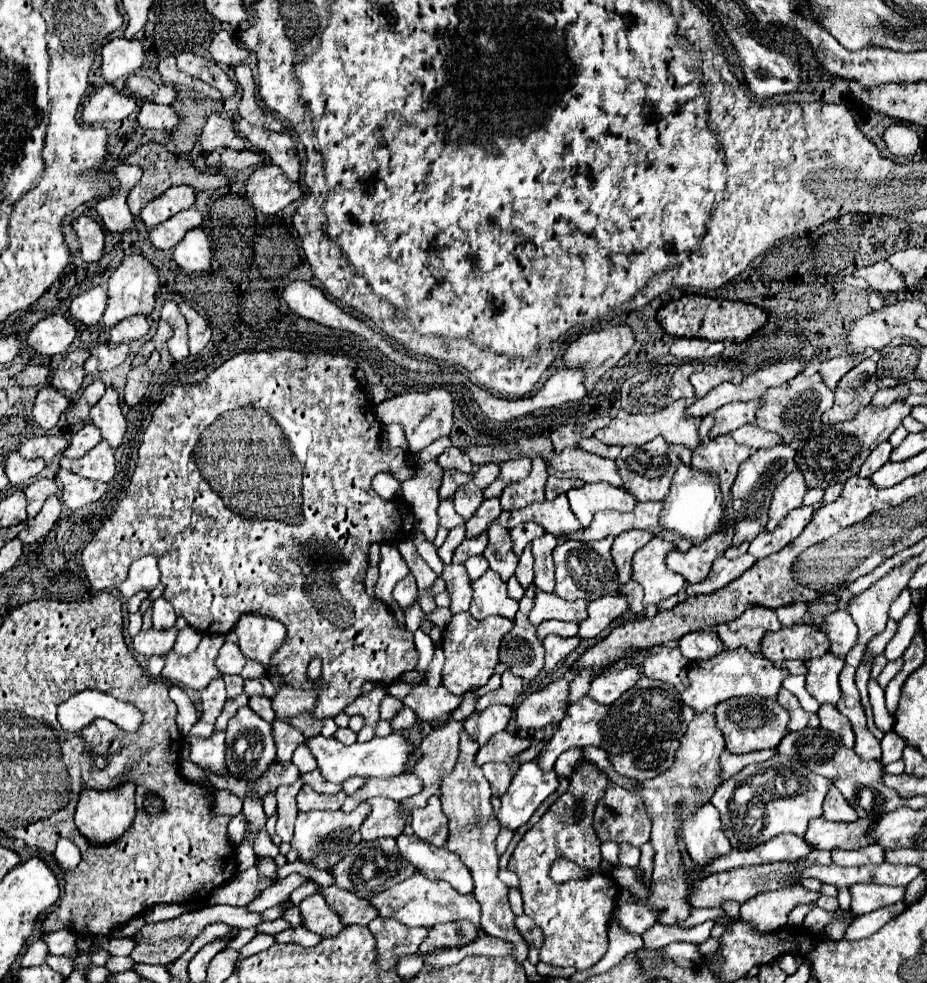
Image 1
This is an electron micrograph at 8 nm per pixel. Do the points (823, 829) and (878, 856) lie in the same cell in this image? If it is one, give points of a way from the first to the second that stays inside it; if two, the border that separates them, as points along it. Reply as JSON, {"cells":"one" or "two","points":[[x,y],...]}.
{"cells":"two","points":[[831,851],[836,849],[858,850],[859,848],[865,847],[866,845],[872,844],[873,842]]}

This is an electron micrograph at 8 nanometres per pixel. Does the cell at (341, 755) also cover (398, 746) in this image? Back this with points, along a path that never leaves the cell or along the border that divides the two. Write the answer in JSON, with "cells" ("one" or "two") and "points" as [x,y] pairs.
{"cells":"one","points":[[346,754]]}

